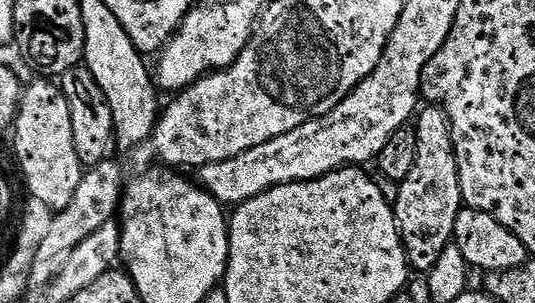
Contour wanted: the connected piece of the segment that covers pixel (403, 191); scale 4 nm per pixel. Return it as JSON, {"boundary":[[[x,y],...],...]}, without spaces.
{"boundary":[[[440,107],[424,109],[413,122],[416,131],[416,163],[412,171],[408,171],[408,179],[397,186],[398,198],[392,201],[409,268],[413,272],[415,269],[419,275],[425,275],[432,267],[436,267],[440,255],[444,255],[444,251],[452,244],[456,219],[464,208],[448,115]]]}

